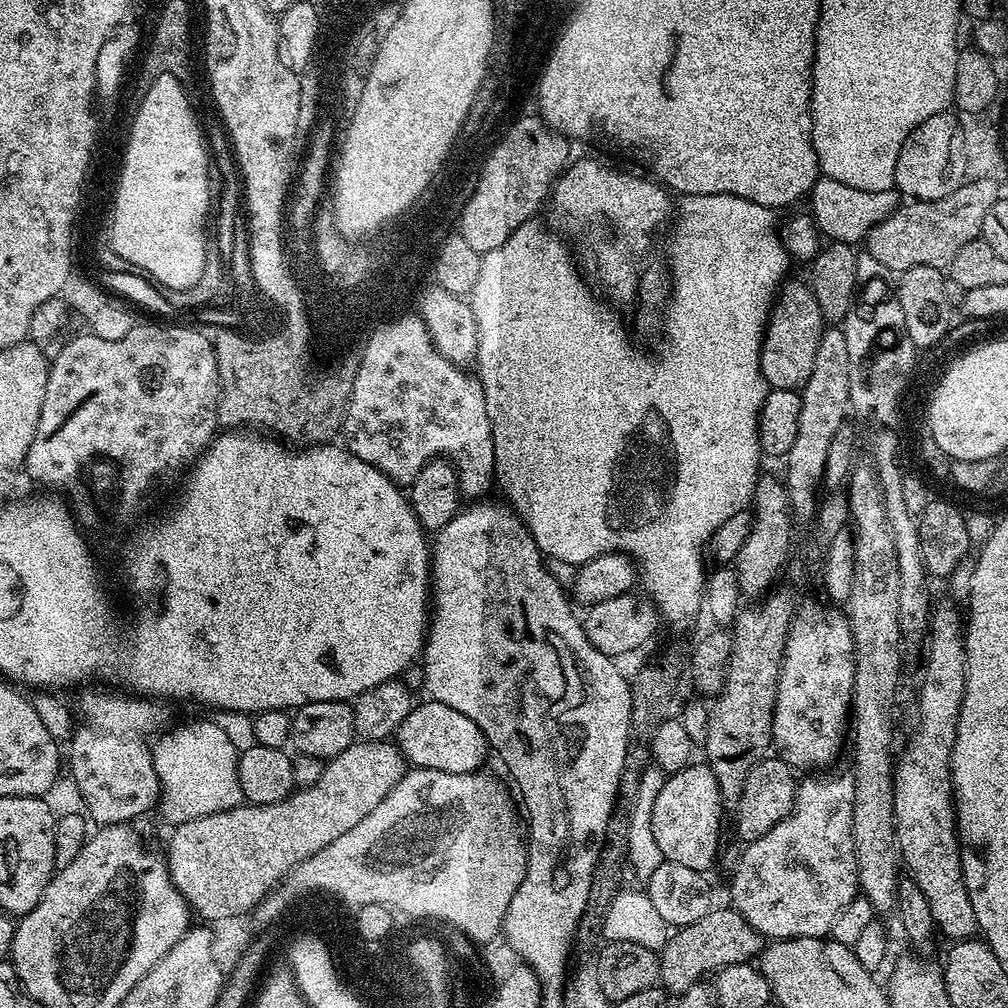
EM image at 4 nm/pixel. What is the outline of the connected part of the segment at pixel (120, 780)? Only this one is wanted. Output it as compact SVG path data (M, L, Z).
M115 691L81 694L75 711L84 729L73 731L66 748L67 771L68 768L72 771L72 780L88 807L87 815L100 826L128 824L135 816L151 808L153 811L160 799L160 783L152 765L148 736L155 737L165 727L167 707L152 698Z

